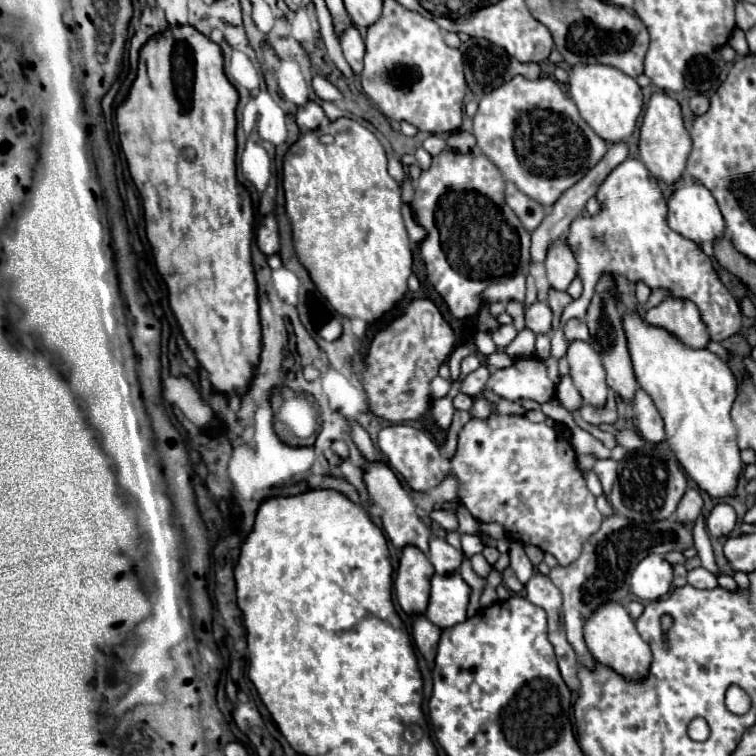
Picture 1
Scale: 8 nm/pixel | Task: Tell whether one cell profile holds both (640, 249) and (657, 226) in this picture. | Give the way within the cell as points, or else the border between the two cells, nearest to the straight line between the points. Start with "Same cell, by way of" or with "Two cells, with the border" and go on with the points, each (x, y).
Same cell, by way of (649, 239)

